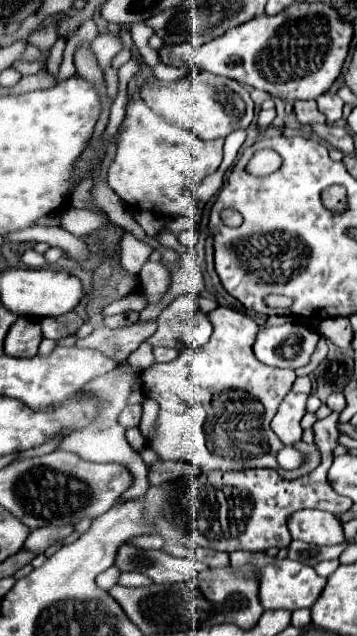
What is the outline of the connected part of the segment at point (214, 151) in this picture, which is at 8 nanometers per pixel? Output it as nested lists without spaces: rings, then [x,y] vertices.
[[[129,97],[125,111],[117,153],[107,171],[109,187],[127,205],[155,215],[191,217],[195,213],[195,189],[223,161],[223,139],[201,141],[187,129],[167,125],[137,97]]]

